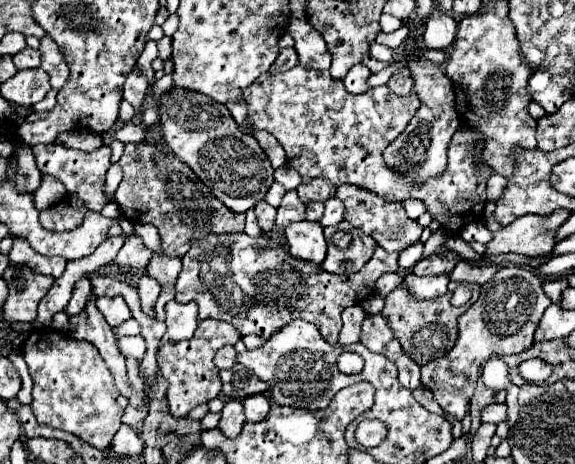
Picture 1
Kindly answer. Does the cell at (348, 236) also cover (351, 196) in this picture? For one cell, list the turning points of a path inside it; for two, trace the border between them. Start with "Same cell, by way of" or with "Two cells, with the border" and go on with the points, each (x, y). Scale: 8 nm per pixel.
Two cells, with the border (344, 219), (347, 222), (350, 222), (355, 228), (361, 229), (365, 234), (372, 236), (377, 241), (378, 245)

